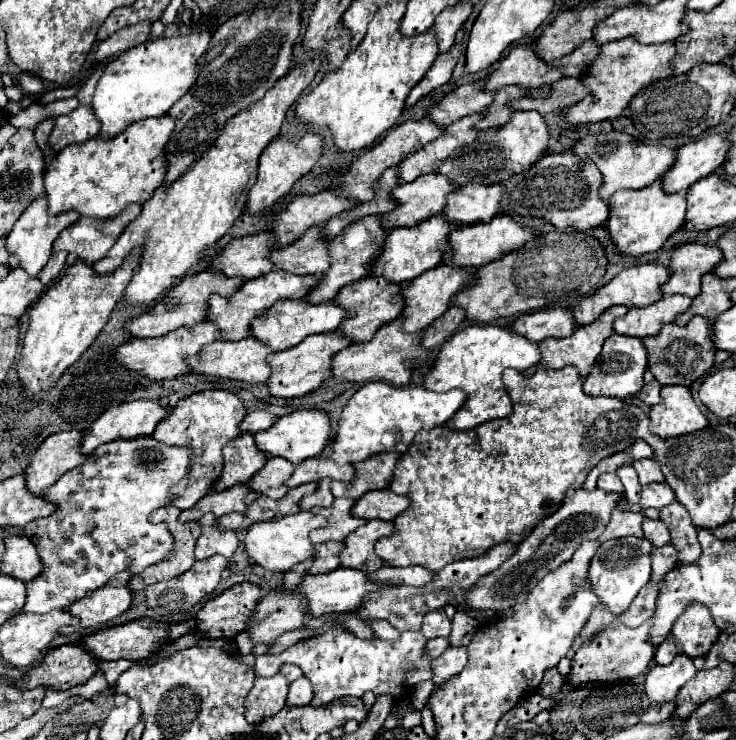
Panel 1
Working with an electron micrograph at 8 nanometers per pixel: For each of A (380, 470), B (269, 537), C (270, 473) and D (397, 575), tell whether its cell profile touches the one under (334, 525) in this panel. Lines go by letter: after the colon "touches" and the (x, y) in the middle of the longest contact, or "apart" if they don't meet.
A: touches (345, 497)
B: touches (317, 528)
C: apart
D: apart

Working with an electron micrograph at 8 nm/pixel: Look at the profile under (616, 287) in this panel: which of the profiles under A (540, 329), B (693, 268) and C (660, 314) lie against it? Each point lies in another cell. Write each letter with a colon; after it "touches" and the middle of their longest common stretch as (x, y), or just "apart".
A: touches (574, 318)
B: touches (667, 279)
C: touches (648, 304)

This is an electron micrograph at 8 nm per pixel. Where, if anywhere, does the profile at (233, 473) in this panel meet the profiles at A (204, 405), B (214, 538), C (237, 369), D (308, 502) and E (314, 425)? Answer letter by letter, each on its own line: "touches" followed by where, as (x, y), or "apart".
A: touches (223, 458)
B: apart
C: apart
D: apart
E: touches (259, 447)

